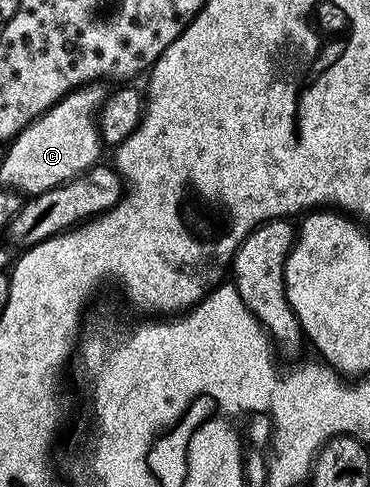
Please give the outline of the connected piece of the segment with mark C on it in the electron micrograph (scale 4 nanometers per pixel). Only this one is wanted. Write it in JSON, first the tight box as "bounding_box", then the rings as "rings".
{"bounding_box":[26,83,102,196],"rings":[[[92,83],[63,96],[46,112],[26,125],[26,188],[30,196],[42,194],[75,179],[101,159],[101,134],[96,115],[102,102],[101,85]]]}

